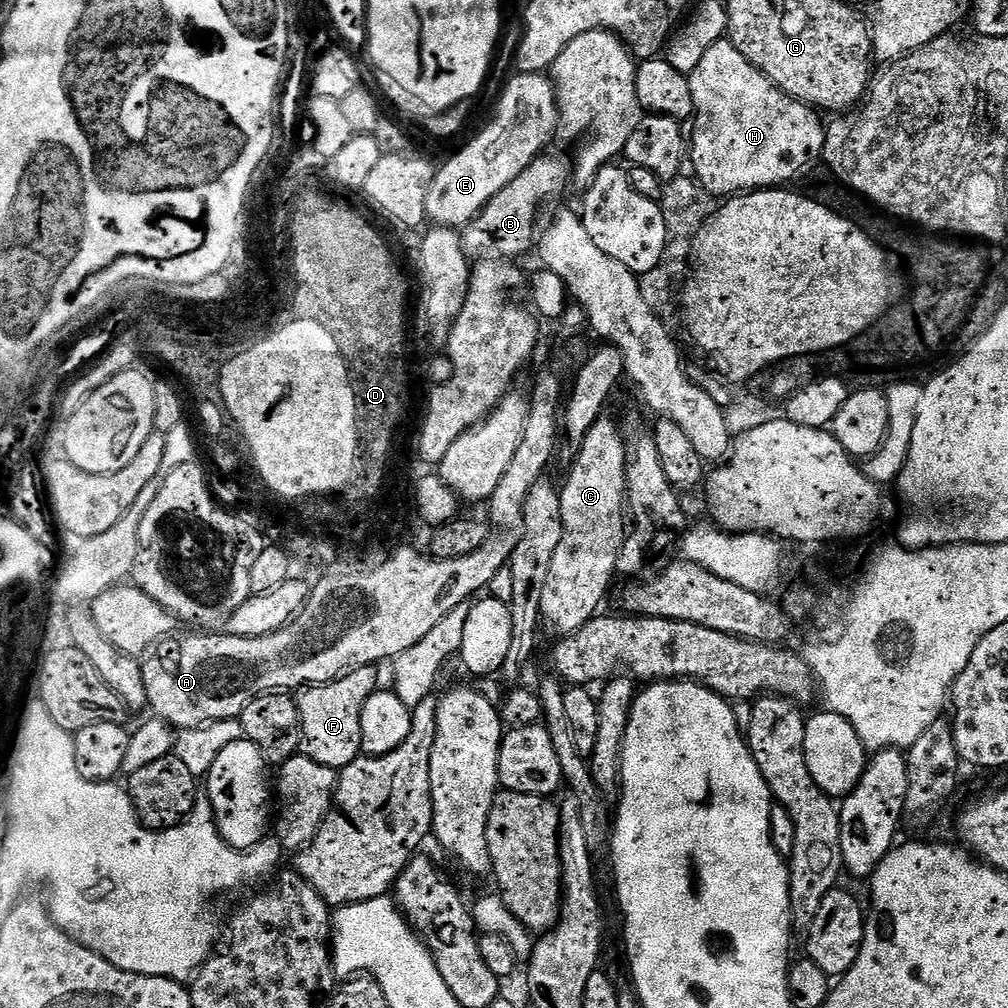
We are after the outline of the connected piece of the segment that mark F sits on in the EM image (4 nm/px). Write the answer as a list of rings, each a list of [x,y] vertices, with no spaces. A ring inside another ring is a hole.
[[[377,665],[353,668],[329,684],[305,686],[295,693],[294,699],[300,711],[300,746],[303,755],[322,766],[337,770],[345,768],[361,755],[362,706],[381,685],[380,670]]]

